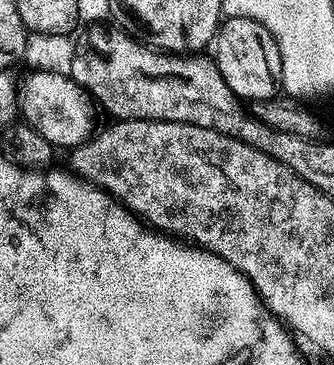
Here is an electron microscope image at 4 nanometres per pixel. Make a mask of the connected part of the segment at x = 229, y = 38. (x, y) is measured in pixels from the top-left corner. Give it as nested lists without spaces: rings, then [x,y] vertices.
[[[245,16],[227,17],[214,37],[215,48],[216,69],[222,74],[226,86],[230,86],[232,93],[241,101],[271,100],[281,91],[282,58],[266,26]]]

